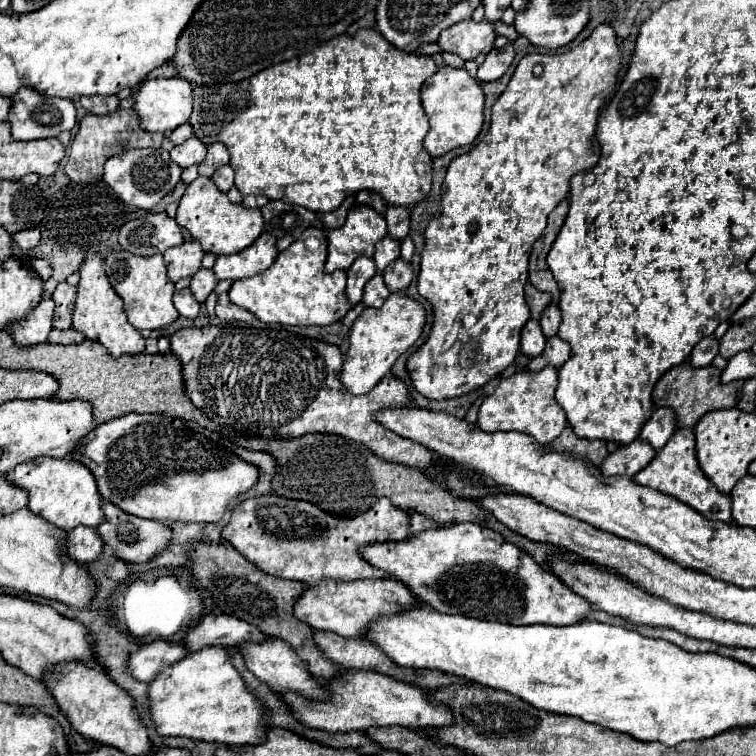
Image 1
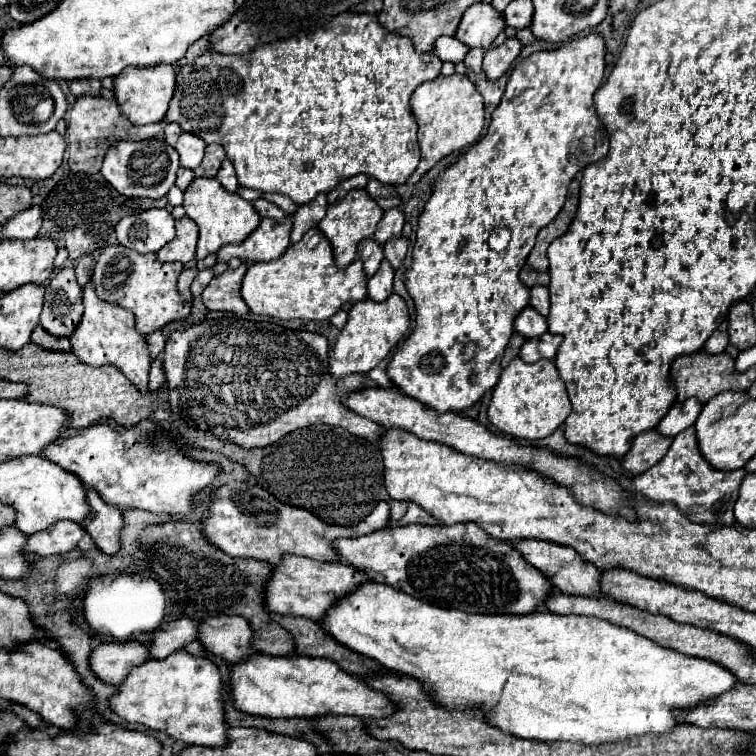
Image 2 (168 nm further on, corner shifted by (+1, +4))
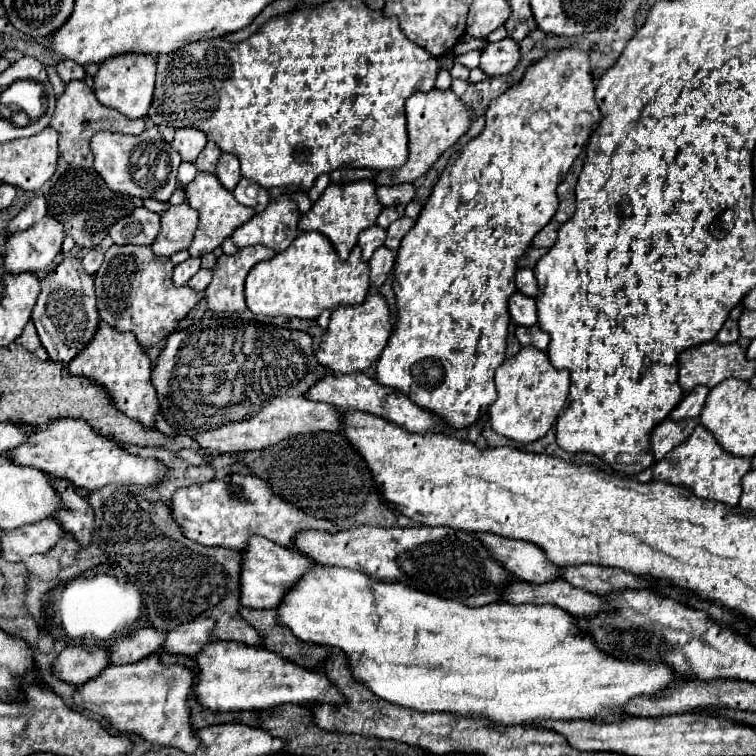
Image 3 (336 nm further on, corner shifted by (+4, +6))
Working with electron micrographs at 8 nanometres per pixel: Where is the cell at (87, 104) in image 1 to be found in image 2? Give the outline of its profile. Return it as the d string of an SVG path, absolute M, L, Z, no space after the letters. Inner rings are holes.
M78 80L78 82L70 82L70 90L76 98L80 98L80 96L100 96L102 84L98 80Z

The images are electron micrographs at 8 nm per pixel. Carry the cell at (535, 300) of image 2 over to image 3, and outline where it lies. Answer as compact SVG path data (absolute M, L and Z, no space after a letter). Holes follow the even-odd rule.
M519 268L517 274L515 274L515 284L517 284L517 290L525 296L531 296L535 298L537 296L537 280L533 276L533 270L527 270L527 268Z

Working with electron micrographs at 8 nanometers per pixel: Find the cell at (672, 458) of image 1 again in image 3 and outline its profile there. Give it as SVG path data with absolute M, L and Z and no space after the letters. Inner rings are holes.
M699 424L683 444L673 448L667 458L659 460L653 466L653 478L669 482L669 484L685 486L693 490L693 494L699 498L709 498L729 506L737 506L741 496L741 478L749 470L751 470L749 458L737 458L729 454L727 450L723 450L717 444L715 436L703 424Z

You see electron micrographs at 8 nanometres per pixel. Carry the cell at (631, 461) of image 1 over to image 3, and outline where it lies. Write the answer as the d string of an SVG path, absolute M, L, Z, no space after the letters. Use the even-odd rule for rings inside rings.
M691 418L691 420L663 420L651 434L651 452L655 454L657 460L661 460L665 454L669 454L675 446L679 446L683 440L687 440L687 436L691 436L691 432L695 430L695 426L699 424L699 418Z

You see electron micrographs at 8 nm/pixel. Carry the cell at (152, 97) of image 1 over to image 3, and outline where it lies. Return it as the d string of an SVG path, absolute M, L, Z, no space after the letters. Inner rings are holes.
M115 56L115 60L105 60L99 66L93 80L93 92L101 104L119 110L131 120L145 118L155 92L155 56Z

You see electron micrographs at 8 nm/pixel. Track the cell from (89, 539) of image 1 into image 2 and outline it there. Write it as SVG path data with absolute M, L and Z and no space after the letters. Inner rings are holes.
M64 520L38 534L32 534L26 544L26 552L42 556L42 558L64 556L72 552L84 536L86 536L86 530L82 530L80 524Z

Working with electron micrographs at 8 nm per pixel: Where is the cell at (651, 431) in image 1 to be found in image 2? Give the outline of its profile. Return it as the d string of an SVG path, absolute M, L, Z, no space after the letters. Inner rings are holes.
M696 398L674 402L670 410L664 414L664 418L658 422L656 430L666 438L674 438L678 432L690 428L696 422L700 410L702 410L702 404L698 404Z

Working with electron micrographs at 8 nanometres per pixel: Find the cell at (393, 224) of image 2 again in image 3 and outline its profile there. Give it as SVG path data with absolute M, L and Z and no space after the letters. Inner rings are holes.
M401 204L399 206L385 206L377 218L377 226L387 228L393 220L399 220L403 214L405 214L405 206L401 206Z

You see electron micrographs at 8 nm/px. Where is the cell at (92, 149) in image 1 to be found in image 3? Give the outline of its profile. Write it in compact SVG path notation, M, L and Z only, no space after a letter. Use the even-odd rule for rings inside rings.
M83 80L71 82L65 86L63 94L57 98L57 106L55 106L55 114L49 122L49 126L53 130L59 132L59 154L77 168L91 168L93 166L93 154L89 150L89 142L93 138L93 134L109 130L109 132L121 132L121 134L141 134L145 130L145 120L129 120L125 118L121 112L111 110L107 106L103 106L95 94L91 92L91 88L87 88L87 84Z

